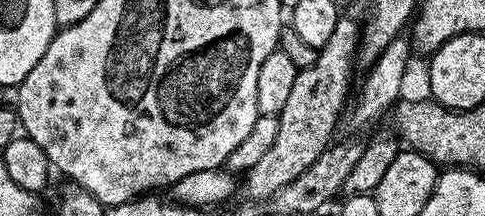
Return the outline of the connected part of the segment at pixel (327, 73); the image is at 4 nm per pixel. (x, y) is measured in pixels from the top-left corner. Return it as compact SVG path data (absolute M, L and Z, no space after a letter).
M340 16L337 28L333 28L333 36L329 36L326 44L319 47L317 60L309 68L299 71L297 80L293 80L289 101L277 115L277 138L273 140L269 152L265 152L265 156L261 156L261 160L257 160L257 164L253 164L253 168L246 171L249 197L272 199L278 190L297 180L297 176L301 176L301 172L312 166L317 156L321 156L321 152L325 152L332 145L331 136L339 122L339 109L343 105L346 107L349 102L347 84L351 80L351 61L356 61L360 37L360 23L355 23L347 16Z

